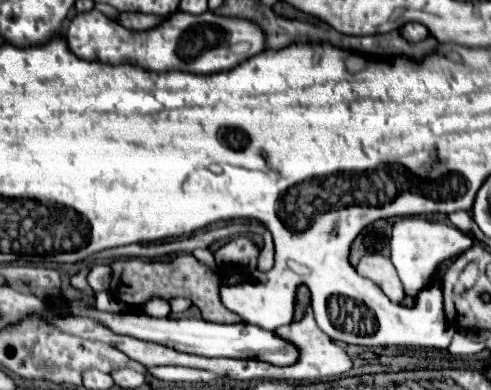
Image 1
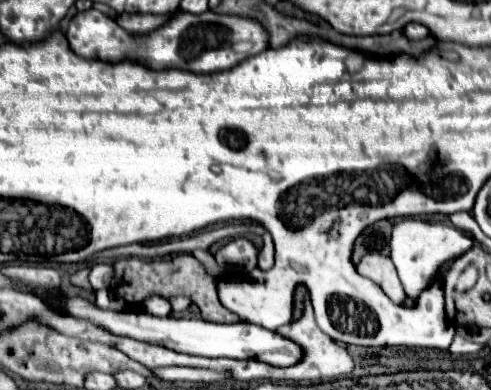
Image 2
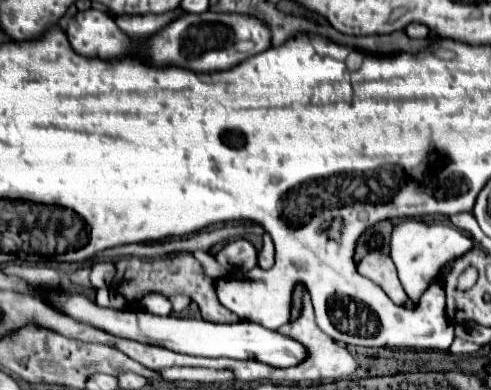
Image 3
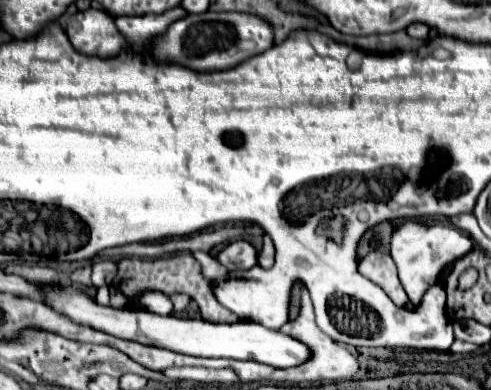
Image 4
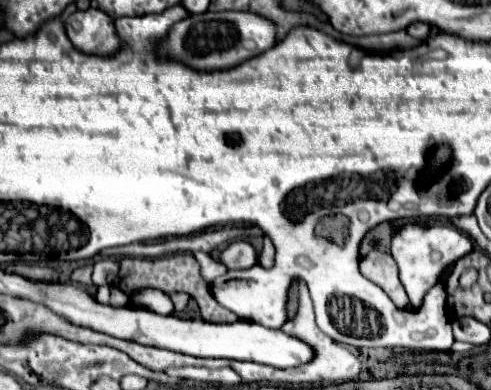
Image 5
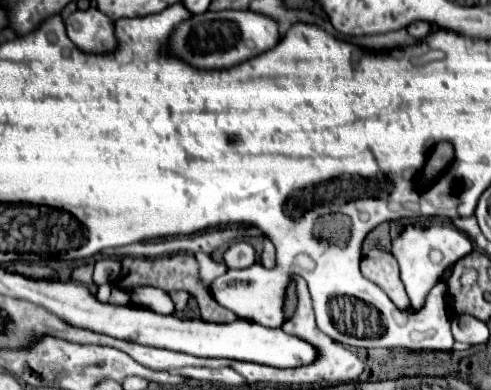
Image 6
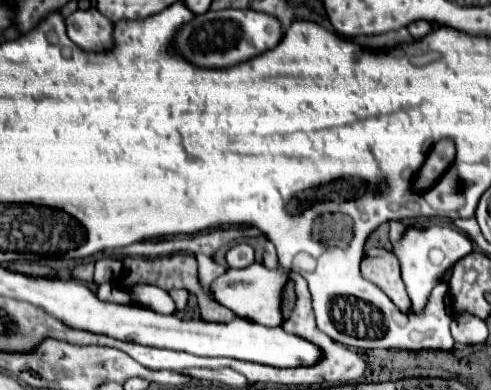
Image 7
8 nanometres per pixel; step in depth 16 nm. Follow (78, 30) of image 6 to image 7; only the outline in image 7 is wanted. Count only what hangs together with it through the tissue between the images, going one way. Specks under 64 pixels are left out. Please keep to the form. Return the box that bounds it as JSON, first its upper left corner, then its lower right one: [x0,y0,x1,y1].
[66,8,114,52]

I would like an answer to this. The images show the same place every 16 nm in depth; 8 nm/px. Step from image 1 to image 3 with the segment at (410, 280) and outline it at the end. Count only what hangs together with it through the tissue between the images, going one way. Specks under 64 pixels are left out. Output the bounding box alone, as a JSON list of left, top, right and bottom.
[390,220,474,302]

